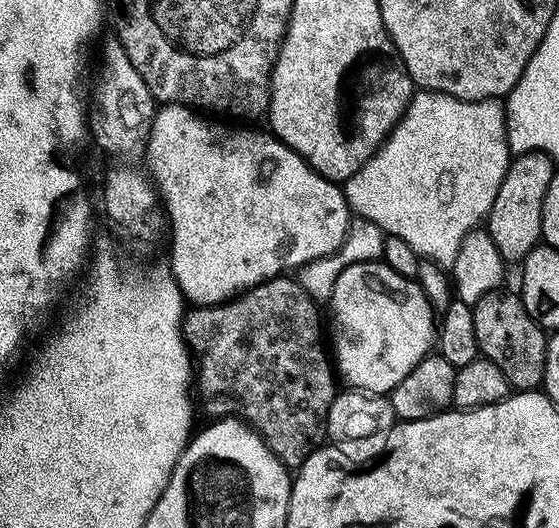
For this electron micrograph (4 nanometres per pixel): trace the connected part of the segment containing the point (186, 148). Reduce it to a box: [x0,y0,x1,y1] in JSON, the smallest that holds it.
[144,104,352,306]

